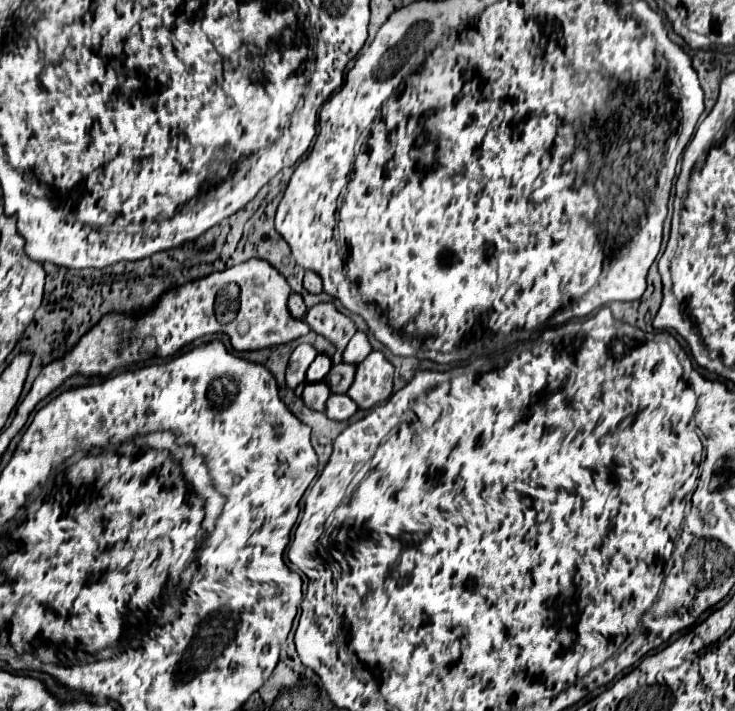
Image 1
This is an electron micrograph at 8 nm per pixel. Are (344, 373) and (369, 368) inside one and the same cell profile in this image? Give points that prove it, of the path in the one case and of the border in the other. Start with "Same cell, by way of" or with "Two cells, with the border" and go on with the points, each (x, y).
Two cells, with the border (347, 394), (347, 392), (349, 392), (350, 390), (350, 387), (352, 386), (352, 383), (354, 383), (357, 366)

